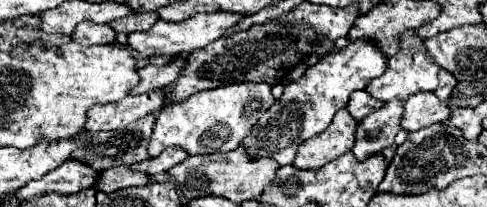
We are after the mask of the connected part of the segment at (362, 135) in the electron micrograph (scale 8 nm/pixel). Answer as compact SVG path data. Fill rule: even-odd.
M390 101L378 111L370 113L356 129L356 145L352 153L356 159L364 161L370 155L376 155L384 147L390 147L394 135L400 131L400 117L404 113L404 103Z

